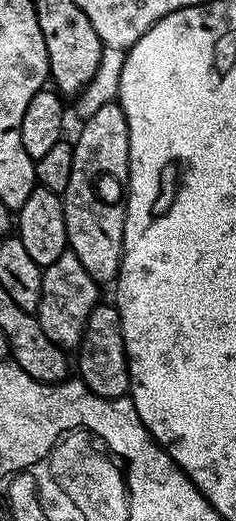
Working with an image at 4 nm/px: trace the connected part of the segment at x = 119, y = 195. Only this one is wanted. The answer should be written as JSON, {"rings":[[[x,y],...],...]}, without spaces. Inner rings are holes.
{"rings":[[[117,101],[104,104],[104,108],[99,108],[92,112],[92,116],[81,123],[82,131],[78,134],[78,142],[73,143],[74,155],[72,156],[72,180],[68,180],[68,188],[62,198],[62,207],[66,217],[66,240],[68,243],[69,253],[76,255],[80,264],[84,264],[84,272],[92,276],[92,280],[99,284],[105,282],[113,283],[118,276],[118,269],[122,263],[122,241],[124,240],[124,220],[126,219],[126,187],[130,181],[130,145],[128,144],[128,124],[122,111],[122,107]]]}

